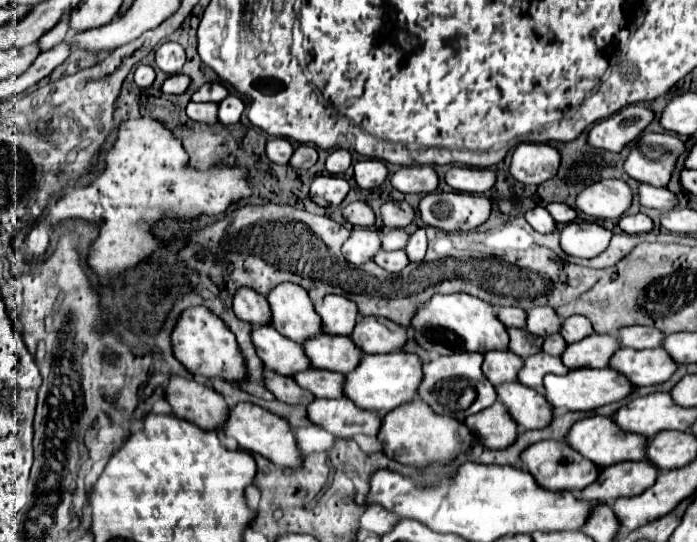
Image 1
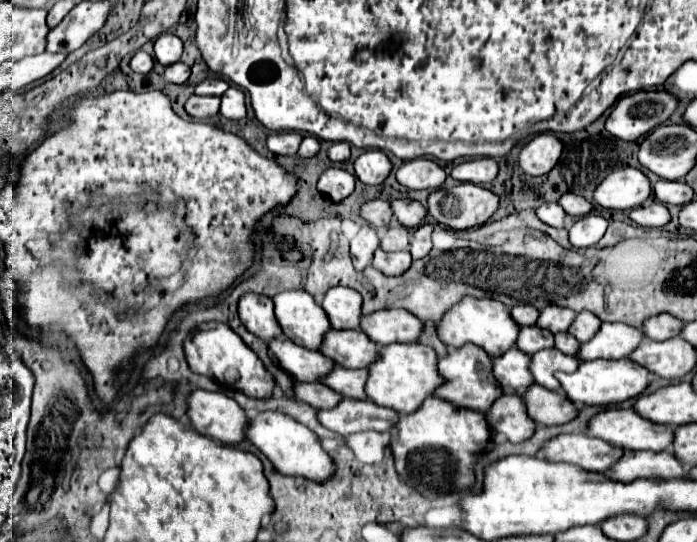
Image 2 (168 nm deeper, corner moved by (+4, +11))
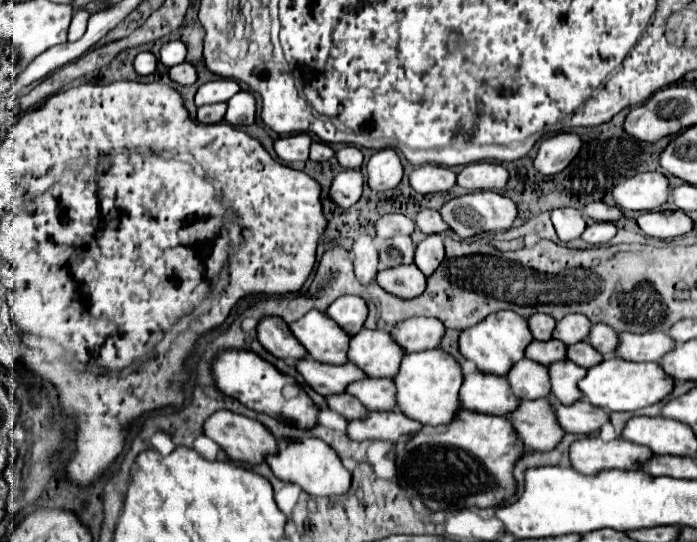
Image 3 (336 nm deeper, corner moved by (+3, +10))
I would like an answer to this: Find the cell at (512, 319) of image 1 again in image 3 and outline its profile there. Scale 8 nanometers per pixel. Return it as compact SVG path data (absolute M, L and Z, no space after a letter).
M534 314L528 320L528 324L530 324L530 330L532 330L532 336L536 340L544 340L544 342L552 338L552 332L556 328L556 320L548 314Z

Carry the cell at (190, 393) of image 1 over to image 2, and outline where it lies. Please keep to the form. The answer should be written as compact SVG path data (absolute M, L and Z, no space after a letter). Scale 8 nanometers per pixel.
M193 389L187 397L187 415L191 425L207 437L233 445L245 439L247 415L235 399L221 391Z

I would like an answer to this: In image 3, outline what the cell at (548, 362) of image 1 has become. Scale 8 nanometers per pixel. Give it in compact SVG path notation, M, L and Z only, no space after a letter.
M570 360L558 362L550 366L550 382L552 382L552 394L564 404L572 406L574 402L582 400L584 394L578 390L578 380L584 378L588 370L576 366Z

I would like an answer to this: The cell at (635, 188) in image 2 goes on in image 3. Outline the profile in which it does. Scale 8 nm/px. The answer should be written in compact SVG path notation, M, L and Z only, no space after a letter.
M644 172L614 188L616 206L626 210L656 210L672 196L670 182L662 172Z

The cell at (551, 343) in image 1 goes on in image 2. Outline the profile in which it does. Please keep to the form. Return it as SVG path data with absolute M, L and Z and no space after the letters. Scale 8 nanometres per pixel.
M567 331L565 333L555 333L555 347L559 351L563 351L565 355L575 355L575 345L579 341L575 341L575 337L571 337Z

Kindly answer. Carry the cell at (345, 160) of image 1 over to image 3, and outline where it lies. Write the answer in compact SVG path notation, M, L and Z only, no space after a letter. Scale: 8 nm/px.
M344 146L342 150L336 152L336 158L338 158L342 168L360 168L362 160L364 160L362 152L358 148L354 148L354 146Z

